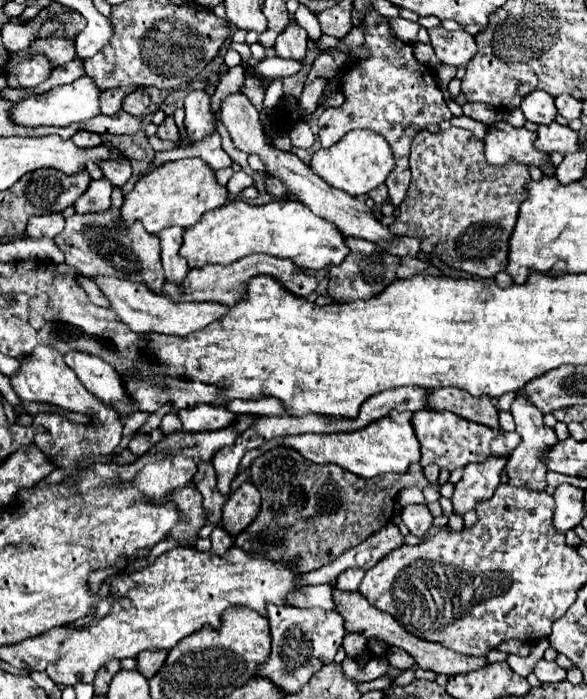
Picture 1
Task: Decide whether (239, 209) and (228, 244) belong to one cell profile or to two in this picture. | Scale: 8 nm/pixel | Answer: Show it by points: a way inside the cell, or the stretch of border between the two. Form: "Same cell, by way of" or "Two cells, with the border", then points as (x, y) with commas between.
Same cell, by way of (224, 237)

